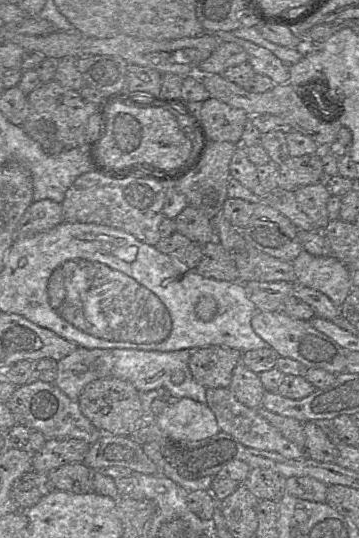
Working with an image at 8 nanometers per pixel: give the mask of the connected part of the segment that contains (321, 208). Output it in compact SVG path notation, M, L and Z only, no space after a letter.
M325 182L298 188L294 195L299 208L312 220L318 230L323 230L330 221L327 202L332 195Z

